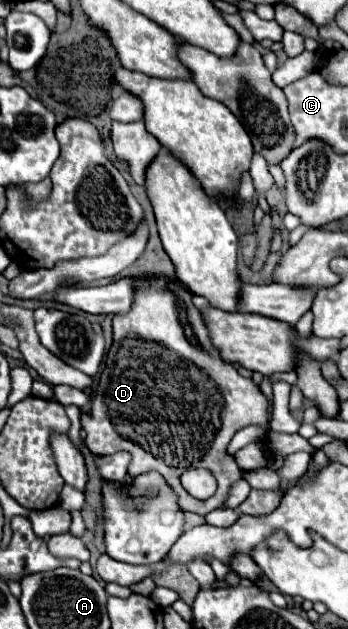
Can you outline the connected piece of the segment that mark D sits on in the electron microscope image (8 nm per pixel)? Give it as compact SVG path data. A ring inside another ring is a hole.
M150 278L154 282L152 288L140 288L132 310L128 314L116 314L112 320L112 346L106 354L104 368L98 374L96 388L92 386L88 388L88 392L84 392L90 398L90 410L80 414L82 428L86 430L84 442L90 452L102 456L128 450L132 454L132 462L128 466L130 476L158 470L176 490L182 510L206 516L208 512L224 504L232 484L242 478L244 470L238 466L236 456L230 456L226 452L234 432L250 424L266 426L270 400L264 396L260 386L254 384L252 378L240 376L236 368L228 364L220 356L220 352L216 352L216 348L212 348L212 340L208 340L208 328L204 328L204 318L200 310L192 304L192 296L182 288L166 292L160 278ZM186 468L212 470L218 482L216 494L208 500L198 500L190 496L180 484L180 476Z

